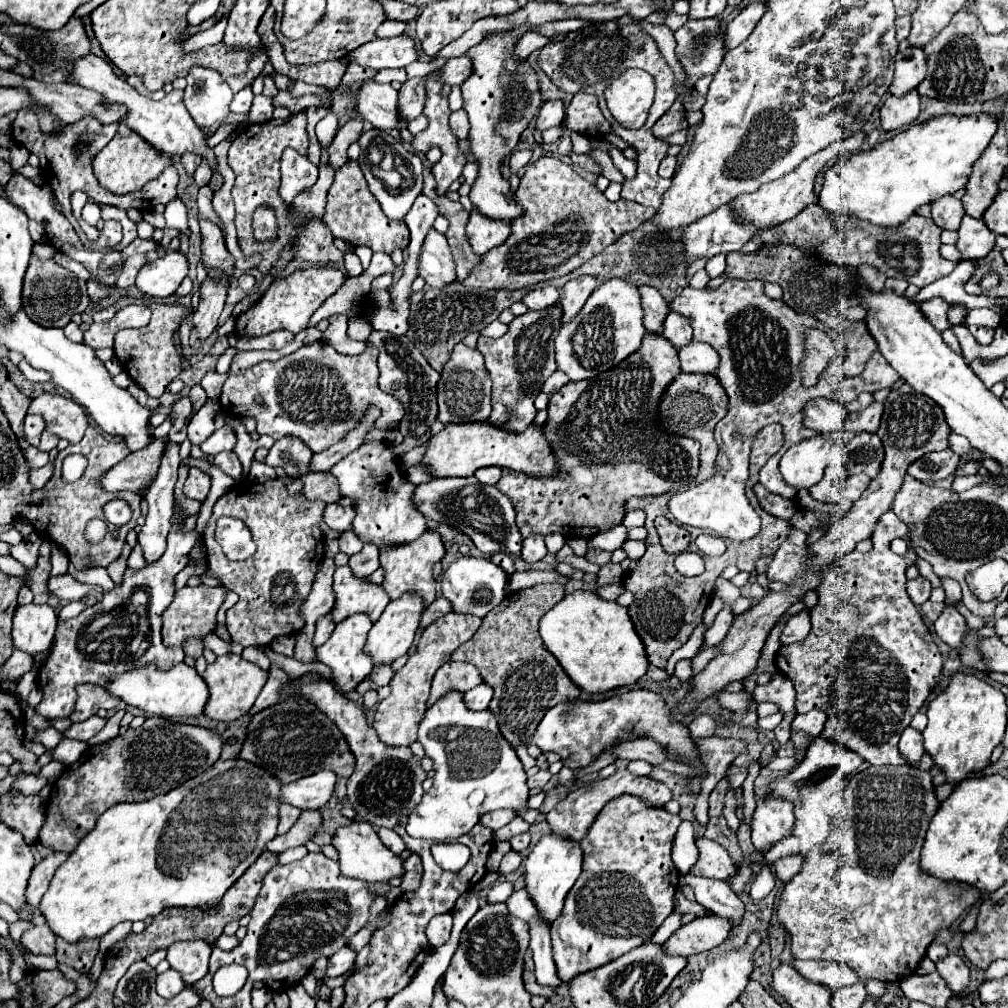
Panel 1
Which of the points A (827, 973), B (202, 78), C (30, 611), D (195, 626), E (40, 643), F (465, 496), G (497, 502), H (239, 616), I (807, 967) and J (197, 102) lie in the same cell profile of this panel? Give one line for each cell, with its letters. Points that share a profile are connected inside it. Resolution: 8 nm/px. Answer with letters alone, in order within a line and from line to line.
A I
B J
C E
D
F G
H

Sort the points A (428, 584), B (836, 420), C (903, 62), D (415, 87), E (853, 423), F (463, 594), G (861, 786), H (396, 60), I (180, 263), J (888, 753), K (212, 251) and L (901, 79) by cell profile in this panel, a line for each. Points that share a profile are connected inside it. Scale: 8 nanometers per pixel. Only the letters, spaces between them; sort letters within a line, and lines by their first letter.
A
B
C L
D
E
F
G
H
I
J
K

